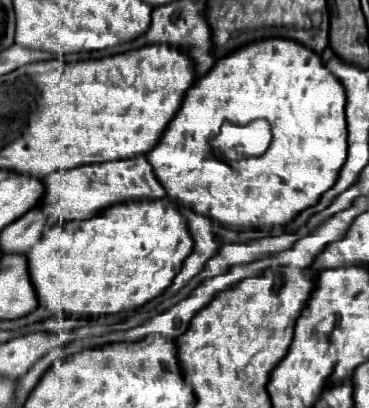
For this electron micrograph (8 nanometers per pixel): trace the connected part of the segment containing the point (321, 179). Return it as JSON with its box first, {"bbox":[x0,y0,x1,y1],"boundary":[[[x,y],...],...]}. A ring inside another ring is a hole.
{"bbox":[146,39,348,231],"boundary":[[[288,39],[250,43],[250,47],[242,47],[242,51],[234,51],[234,55],[220,59],[210,73],[186,91],[182,107],[168,123],[154,149],[146,153],[146,159],[172,201],[192,209],[198,215],[210,217],[224,229],[250,231],[270,225],[284,225],[304,209],[316,205],[320,195],[336,183],[348,149],[344,105],[346,91],[342,83],[326,71],[320,55],[314,55],[314,51],[306,51],[306,47],[298,47],[298,43],[290,43]],[[256,119],[266,119],[272,129],[272,143],[266,153],[234,161],[234,167],[226,161],[216,161],[212,139],[218,135],[218,127],[224,121],[250,123]]]}

